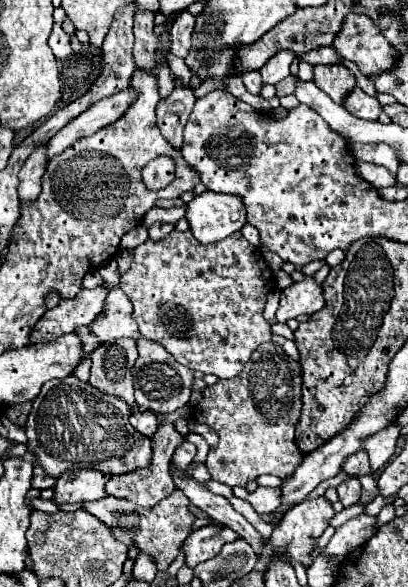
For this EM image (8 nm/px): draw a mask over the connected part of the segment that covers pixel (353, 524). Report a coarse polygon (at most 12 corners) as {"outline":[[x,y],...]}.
{"outline":[[357,516],[335,530],[323,558],[347,556],[375,534],[373,516]]}

